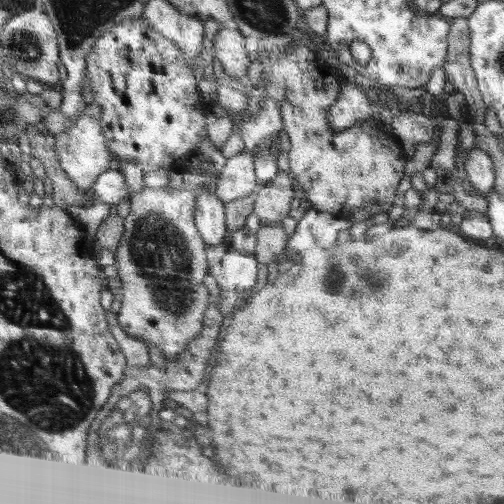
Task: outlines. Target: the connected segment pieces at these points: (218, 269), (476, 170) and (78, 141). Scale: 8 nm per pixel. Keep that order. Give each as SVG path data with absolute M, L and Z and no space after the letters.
M207 245L212 278L222 291L240 292L256 284L258 259L226 245Z
M478 147L470 149L462 165L463 176L469 178L475 192L486 196L495 189L496 170L494 160L487 151Z
M59 107L48 108L43 119L46 131L50 132L54 137L56 144L56 158L60 160L62 170L66 172L66 176L78 186L85 194L89 194L90 190L95 186L96 178L103 172L106 172L114 160L112 151L108 149L108 141L103 133L101 121L98 118L87 116L80 113L73 120L69 120L65 113Z

